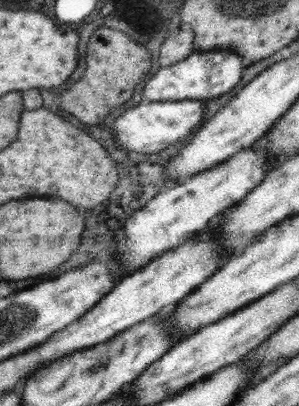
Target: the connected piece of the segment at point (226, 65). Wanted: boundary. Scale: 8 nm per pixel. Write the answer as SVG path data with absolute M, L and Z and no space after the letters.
M212 51L192 53L182 62L161 67L146 83L142 99L144 101L154 101L154 99L214 100L235 89L245 68L246 65L242 63L242 57L234 55L234 53L212 53Z

